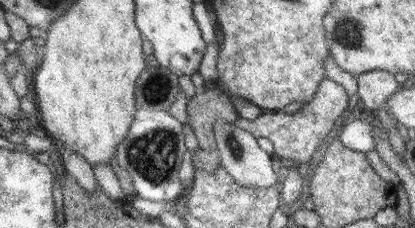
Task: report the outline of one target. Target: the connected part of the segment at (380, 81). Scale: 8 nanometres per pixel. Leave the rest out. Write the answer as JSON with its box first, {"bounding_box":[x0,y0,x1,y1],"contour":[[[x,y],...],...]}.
{"bounding_box":[355,70,399,110],"contour":[[[374,70],[367,73],[355,75],[357,95],[359,96],[364,109],[374,110],[385,106],[386,99],[396,92],[399,83],[394,81],[394,75],[382,70]]]}

